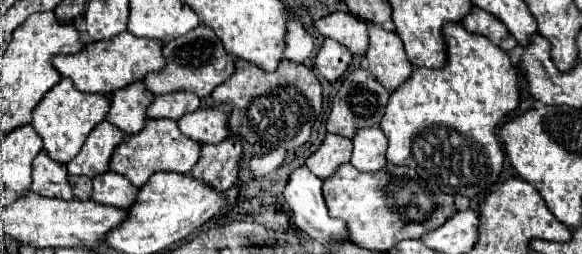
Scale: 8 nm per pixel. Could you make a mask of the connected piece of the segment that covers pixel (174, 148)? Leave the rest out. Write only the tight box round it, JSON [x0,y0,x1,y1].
[112,120,202,188]

